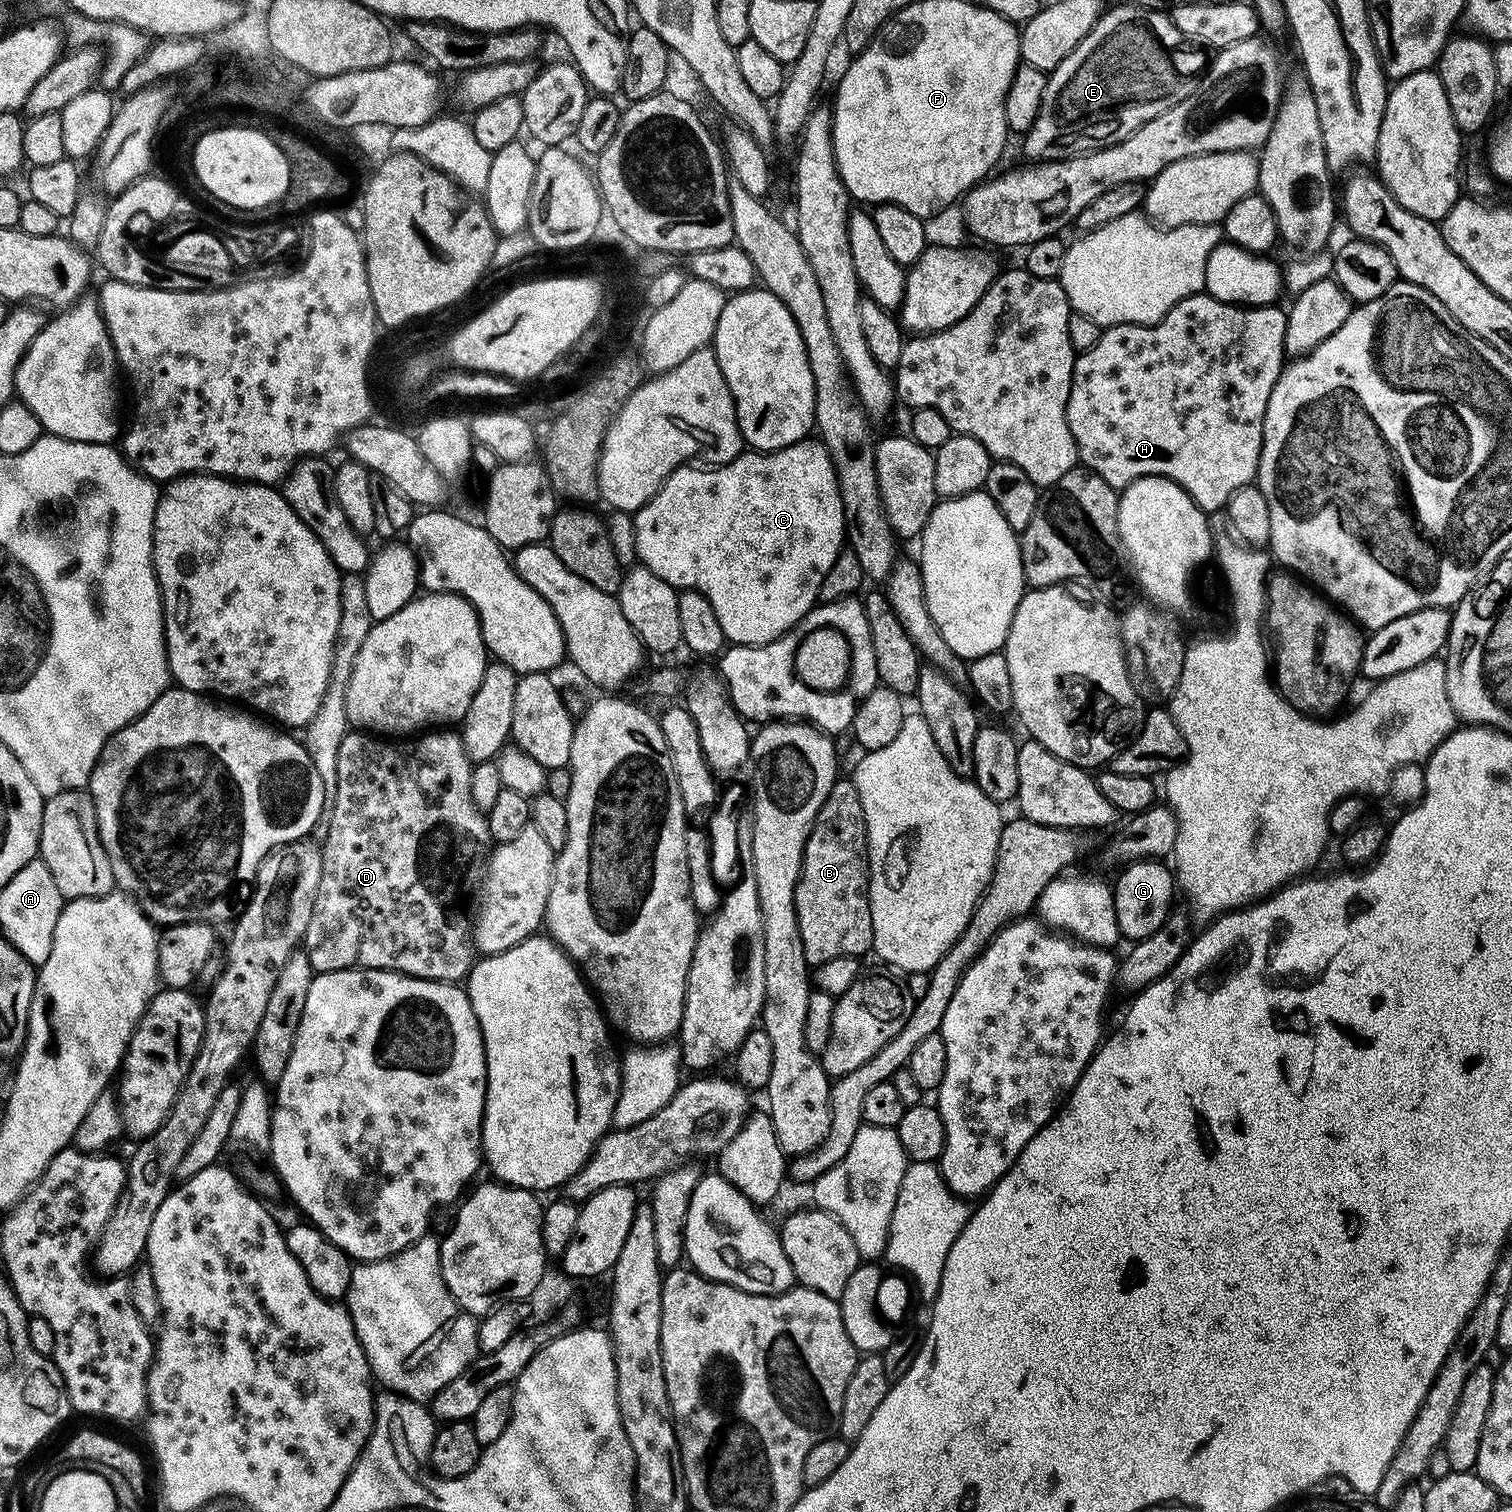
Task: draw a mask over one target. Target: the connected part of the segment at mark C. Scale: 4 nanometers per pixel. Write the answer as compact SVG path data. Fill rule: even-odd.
M805 438L786 446L777 452L745 451L737 460L731 460L728 464L705 467L705 472L696 466L681 466L675 472L668 475L668 479L651 498L641 506L634 514L636 521L636 554L639 563L648 568L662 582L666 582L671 588L677 590L691 590L700 592L714 606L714 614L718 614L718 622L722 626L722 634L725 641L737 644L769 644L791 632L796 623L803 616L811 612L817 603L822 578L834 566L834 558L846 544L846 529L844 527L844 507L842 506L842 494L840 483L836 477L836 468L832 464L832 454L824 447L823 443L815 439Z

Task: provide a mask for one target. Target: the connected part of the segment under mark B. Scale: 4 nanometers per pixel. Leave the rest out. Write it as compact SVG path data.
M840 778L837 779L836 784L833 786L833 789L830 790L830 794L827 795L825 802L822 804L822 808L818 810L817 818L815 822L812 824L812 829L809 832L809 837L805 840L805 848L804 848L804 861L801 866L801 874L797 880L796 893L794 894L793 906L796 909L797 920L798 920L798 930L801 931L802 938L802 950L805 951L805 958L807 963L812 966L819 966L825 964L826 962L830 962L830 958L842 958L843 956L855 956L857 958L863 957L863 952L866 953L871 949L872 946L872 915L870 914L870 902L868 901L868 878L870 875L870 861L868 858L868 827L866 826L866 814L862 810L862 798L858 798L858 790L856 789L855 784L852 783L851 779L848 778Z

